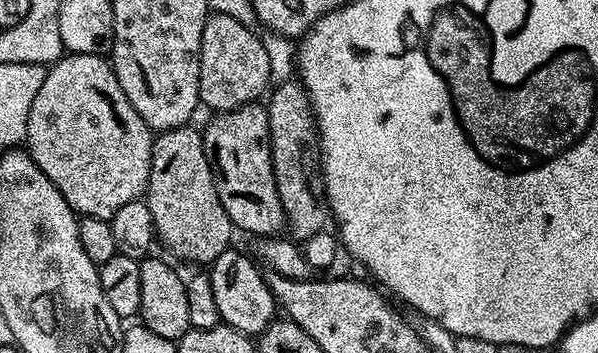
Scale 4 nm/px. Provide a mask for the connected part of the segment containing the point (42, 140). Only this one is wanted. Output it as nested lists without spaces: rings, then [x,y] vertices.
[[[67,53],[58,62],[50,64],[46,68],[46,75],[41,84],[41,89],[37,92],[37,97],[33,100],[33,105],[29,109],[29,125],[27,126],[27,138],[25,140],[25,150],[31,159],[39,166],[41,173],[57,185],[59,192],[65,197],[65,201],[80,216],[92,215],[98,219],[110,220],[121,209],[121,205],[129,205],[129,201],[140,198],[147,190],[147,182],[151,176],[151,144],[153,142],[153,132],[147,126],[147,122],[140,117],[137,109],[129,105],[121,85],[117,81],[115,71],[110,62],[98,53]]]

